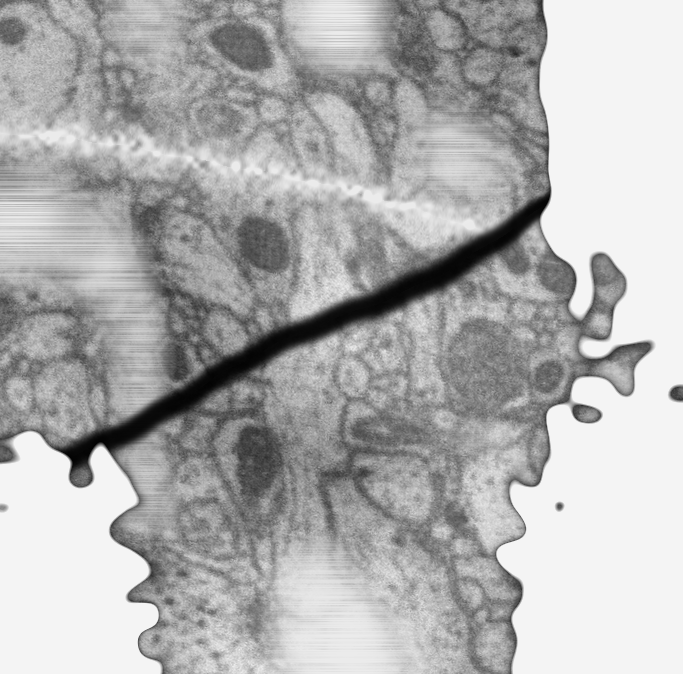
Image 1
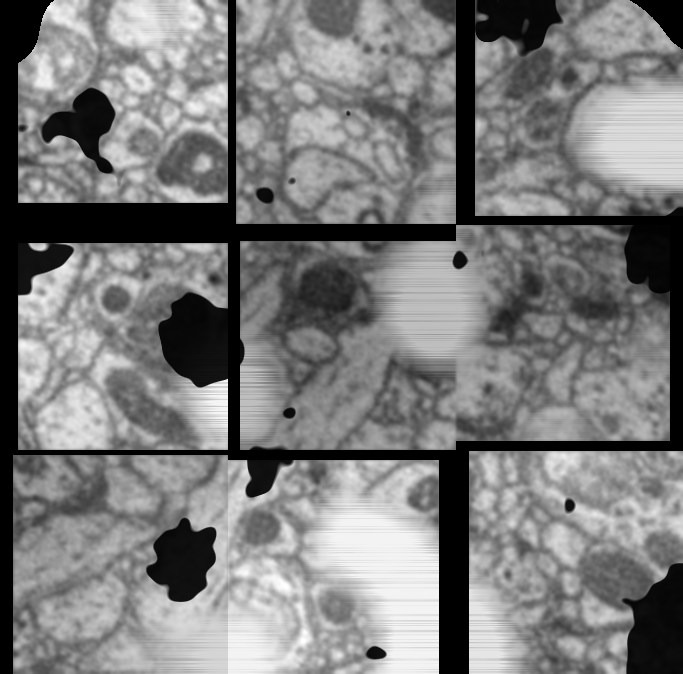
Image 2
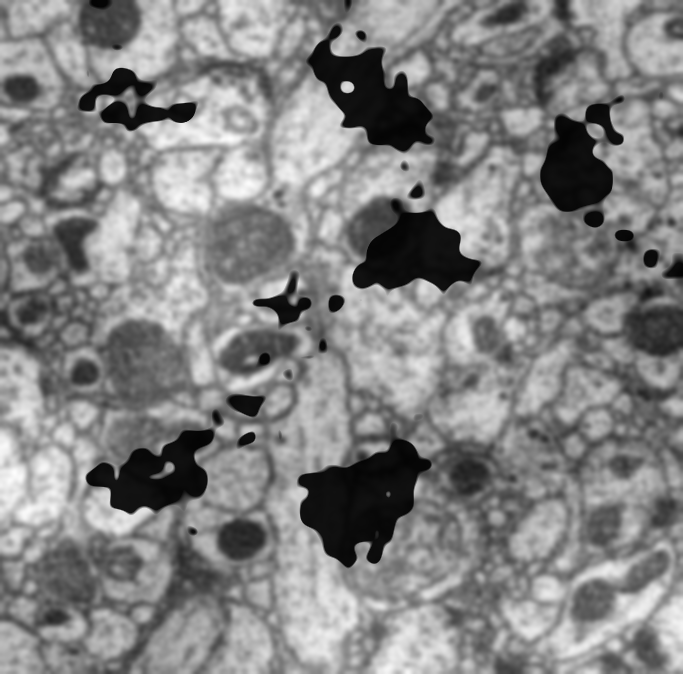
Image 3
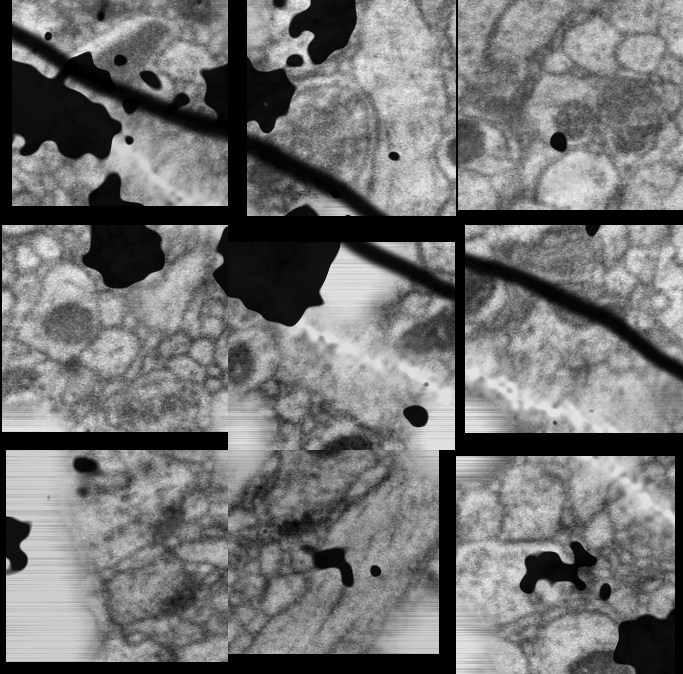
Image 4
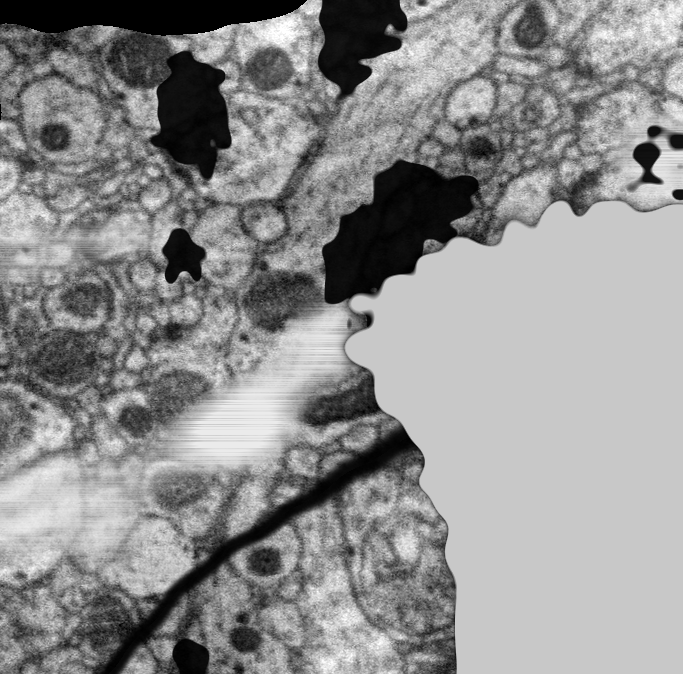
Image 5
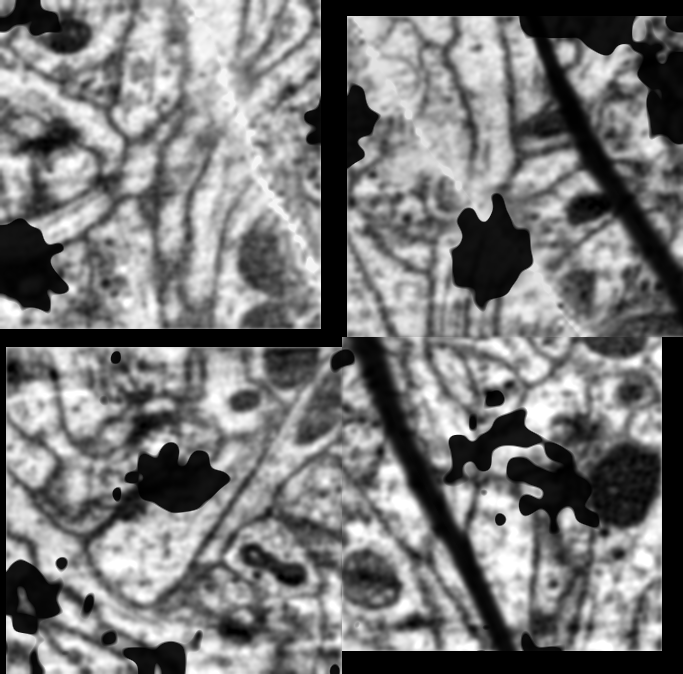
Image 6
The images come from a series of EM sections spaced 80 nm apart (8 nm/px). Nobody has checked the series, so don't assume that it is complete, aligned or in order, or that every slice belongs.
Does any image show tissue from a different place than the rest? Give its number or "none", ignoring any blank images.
6

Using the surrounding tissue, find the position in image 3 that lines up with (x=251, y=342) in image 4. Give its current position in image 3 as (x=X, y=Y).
(x=477, y=343)

